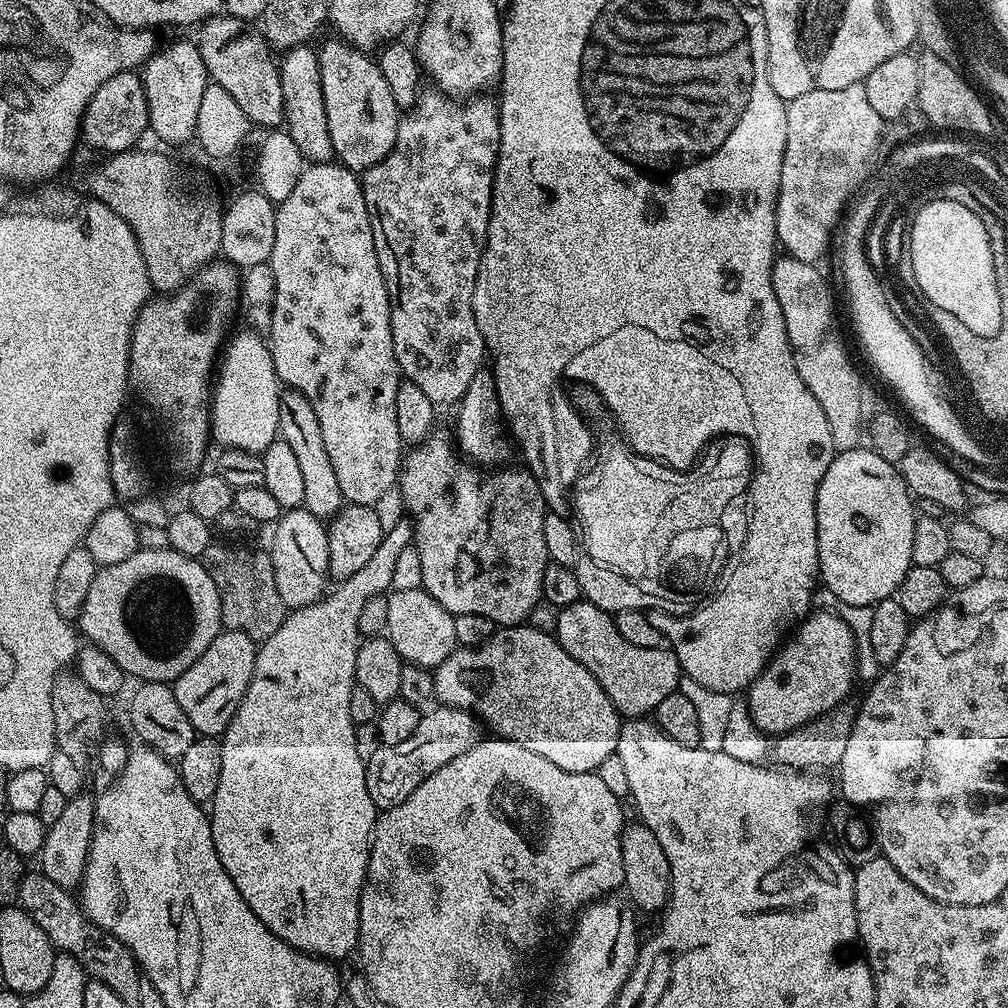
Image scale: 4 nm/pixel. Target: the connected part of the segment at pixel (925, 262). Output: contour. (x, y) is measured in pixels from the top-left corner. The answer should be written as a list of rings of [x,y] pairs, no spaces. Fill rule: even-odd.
[[[930,201],[917,207],[914,213],[916,217],[912,220],[912,228],[910,224],[906,249],[913,258],[919,295],[924,295],[924,300],[929,304],[950,310],[950,314],[954,314],[954,318],[958,318],[958,322],[962,322],[974,334],[994,335],[1002,322],[1002,306],[994,258],[988,241],[988,224],[967,203],[961,201]]]

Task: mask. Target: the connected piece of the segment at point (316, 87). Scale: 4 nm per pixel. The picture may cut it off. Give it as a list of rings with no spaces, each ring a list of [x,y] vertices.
[[[307,43],[285,51],[279,57],[280,81],[285,102],[286,131],[305,161],[313,164],[327,164],[333,159],[332,143],[326,126],[326,110],[322,102],[322,78],[320,58],[315,47]]]

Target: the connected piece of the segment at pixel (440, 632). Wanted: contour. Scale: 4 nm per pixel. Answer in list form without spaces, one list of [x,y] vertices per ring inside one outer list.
[[[423,586],[414,590],[392,590],[386,596],[386,638],[398,650],[404,664],[415,664],[418,668],[435,670],[458,645],[454,638],[456,617],[447,612]]]

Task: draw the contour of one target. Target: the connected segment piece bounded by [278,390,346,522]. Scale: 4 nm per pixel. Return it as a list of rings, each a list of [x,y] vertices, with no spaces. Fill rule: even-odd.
[[[284,390],[280,393],[280,409],[278,410],[278,426],[280,427],[279,439],[290,446],[290,451],[294,454],[294,459],[298,461],[298,467],[302,473],[305,492],[302,493],[304,499],[302,507],[310,514],[314,514],[321,522],[331,521],[337,512],[345,507],[346,501],[342,490],[338,486],[338,478],[334,475],[334,468],[330,466],[330,456],[326,454],[326,442],[322,442],[322,430],[318,426],[318,414],[314,414],[314,408],[310,402],[295,390]]]

